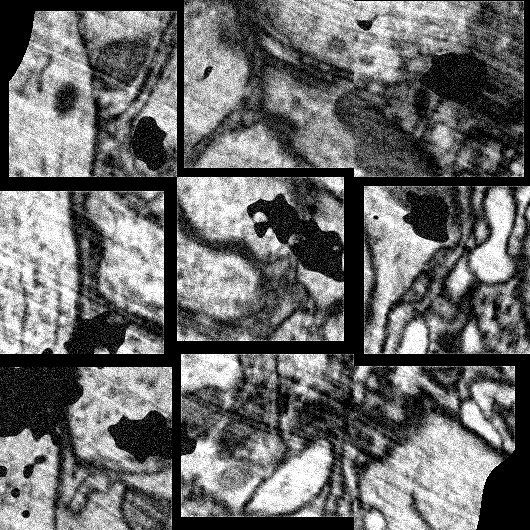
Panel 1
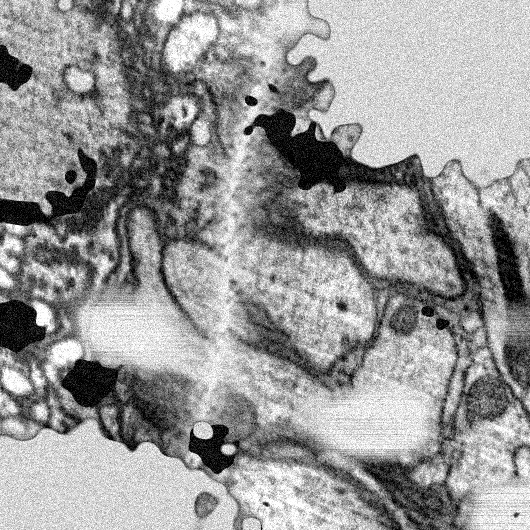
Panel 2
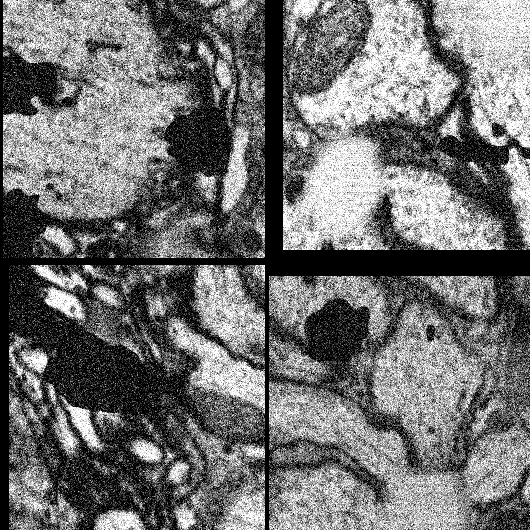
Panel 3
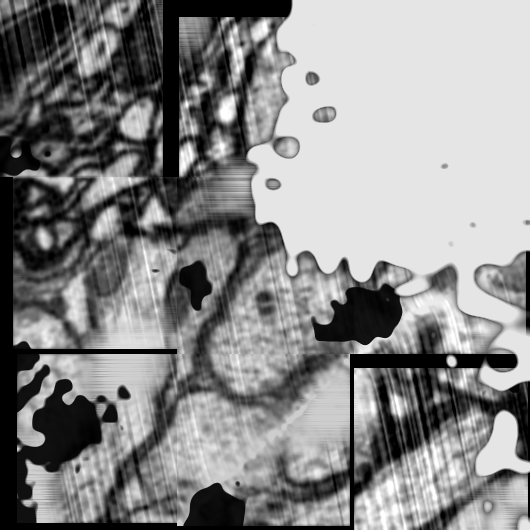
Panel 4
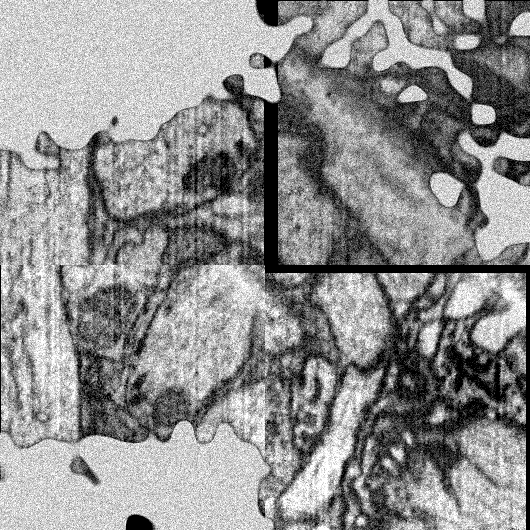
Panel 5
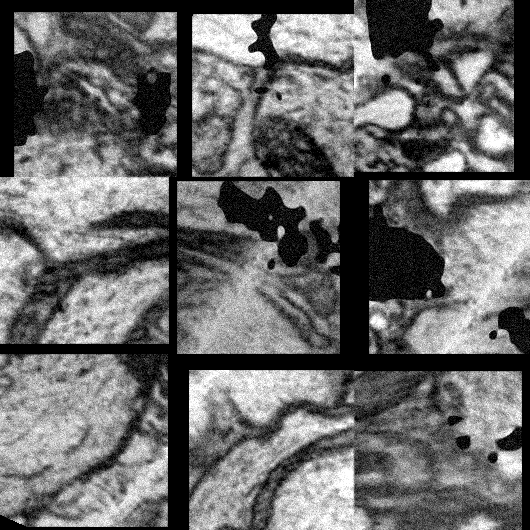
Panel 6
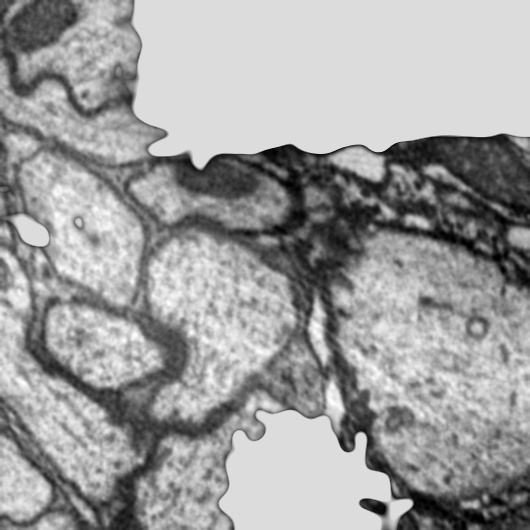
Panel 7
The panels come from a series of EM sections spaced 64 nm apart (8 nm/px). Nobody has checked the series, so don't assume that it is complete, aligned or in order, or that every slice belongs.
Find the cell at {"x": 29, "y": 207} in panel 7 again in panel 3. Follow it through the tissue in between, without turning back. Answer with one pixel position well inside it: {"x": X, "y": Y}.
{"x": 424, "y": 383}

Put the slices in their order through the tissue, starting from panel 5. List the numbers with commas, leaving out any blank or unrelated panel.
5, 1, 2, 6, 3, 4, 7

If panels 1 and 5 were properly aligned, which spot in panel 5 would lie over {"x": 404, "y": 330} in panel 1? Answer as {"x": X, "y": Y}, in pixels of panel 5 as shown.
{"x": 413, "y": 334}

